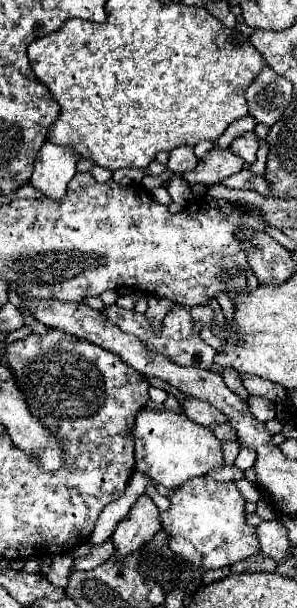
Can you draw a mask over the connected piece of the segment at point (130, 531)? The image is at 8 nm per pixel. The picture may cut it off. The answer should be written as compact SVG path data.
M145 494L137 500L137 504L131 508L127 518L123 518L113 534L111 542L115 548L115 562L125 560L131 552L139 550L145 542L153 538L153 534L159 530L159 510L153 504L153 500Z

